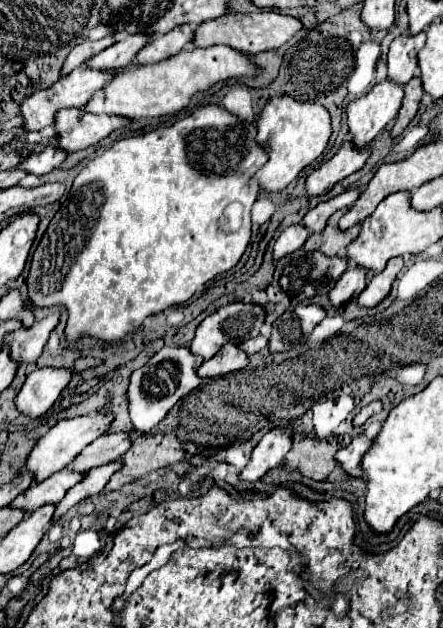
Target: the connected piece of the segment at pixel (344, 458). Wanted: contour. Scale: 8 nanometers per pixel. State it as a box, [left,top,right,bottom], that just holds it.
[334,435,372,477]

